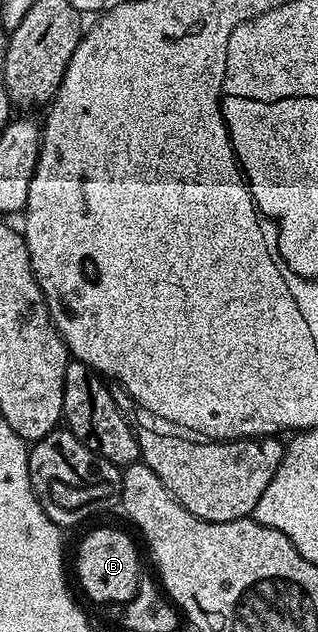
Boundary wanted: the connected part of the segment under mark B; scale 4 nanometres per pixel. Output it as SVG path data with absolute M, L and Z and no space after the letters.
M94 529L78 545L78 581L83 591L102 605L118 607L131 601L143 573L138 562L138 549L122 529Z

